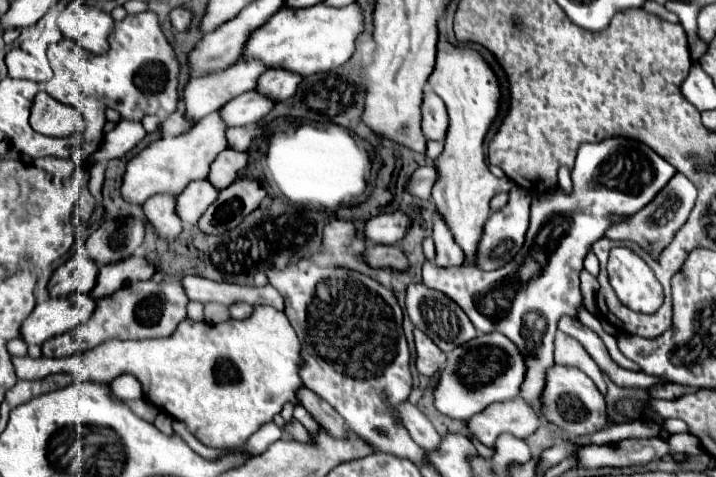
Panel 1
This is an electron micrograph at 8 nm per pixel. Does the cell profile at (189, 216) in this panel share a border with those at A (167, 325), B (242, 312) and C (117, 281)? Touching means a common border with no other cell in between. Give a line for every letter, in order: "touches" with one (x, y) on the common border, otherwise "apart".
A: apart
B: apart
C: apart

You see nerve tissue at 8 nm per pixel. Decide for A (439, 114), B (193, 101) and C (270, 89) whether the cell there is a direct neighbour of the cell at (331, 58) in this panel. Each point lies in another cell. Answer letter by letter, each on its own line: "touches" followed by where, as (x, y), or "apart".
A: apart
B: touches (256, 59)
C: touches (286, 70)

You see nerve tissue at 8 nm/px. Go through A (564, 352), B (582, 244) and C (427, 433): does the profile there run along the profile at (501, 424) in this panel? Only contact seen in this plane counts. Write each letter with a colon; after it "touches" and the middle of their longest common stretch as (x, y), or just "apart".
A: apart
B: touches (529, 406)
C: apart

